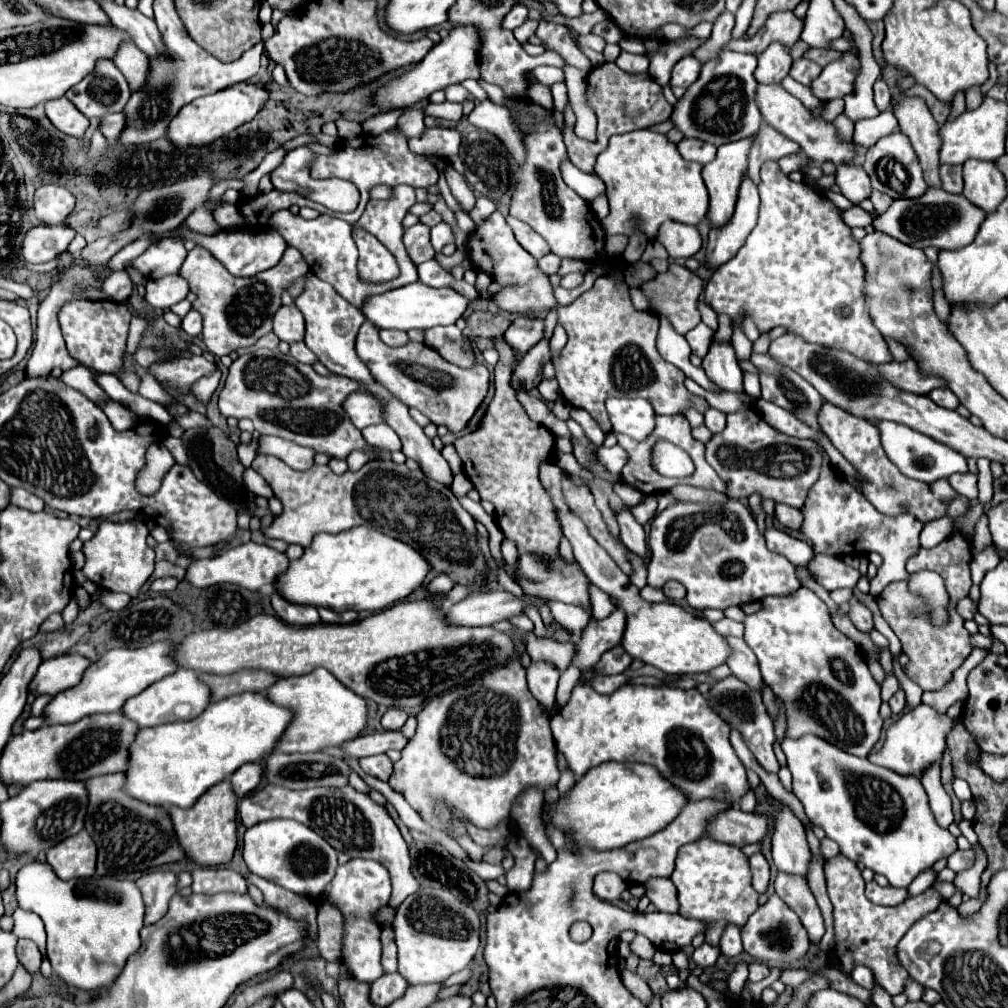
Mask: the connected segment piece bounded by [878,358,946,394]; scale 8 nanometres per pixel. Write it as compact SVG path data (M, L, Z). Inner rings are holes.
M906 360L906 362L888 362L888 364L880 364L878 372L884 380L888 380L892 386L904 390L904 392L912 392L912 394L928 394L930 388L940 388L946 386L942 378L936 376L924 376L918 372L918 366L914 360Z

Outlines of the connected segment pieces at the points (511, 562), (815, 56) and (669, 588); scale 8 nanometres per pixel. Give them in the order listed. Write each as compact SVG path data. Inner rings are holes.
M506 538L502 542L502 556L506 560L506 568L514 572L518 568L518 564L516 564L518 562L518 552L516 552L516 546L510 540L506 540Z
M812 48L812 50L808 50L804 56L812 58L812 60L818 62L820 66L826 66L826 64L830 64L830 62L834 62L834 60L840 60L840 58L842 58L842 52L826 50L826 48Z
M668 580L662 588L662 592L668 596L668 598L674 598L674 600L680 600L686 596L686 588L678 582L678 580Z

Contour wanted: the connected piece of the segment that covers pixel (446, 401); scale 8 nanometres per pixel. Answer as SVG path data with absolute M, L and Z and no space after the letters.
M368 322L360 326L356 336L356 354L370 368L374 380L390 394L408 404L408 408L420 410L434 424L446 424L450 432L460 432L468 424L488 392L490 374L484 364L476 364L472 368L454 366L436 350L420 342L408 342L406 346L390 348L380 340L378 328L372 328Z

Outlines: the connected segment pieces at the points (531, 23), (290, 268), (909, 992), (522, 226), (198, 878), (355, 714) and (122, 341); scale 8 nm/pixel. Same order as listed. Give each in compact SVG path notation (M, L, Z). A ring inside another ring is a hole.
M526 18L526 22L514 30L514 36L516 36L516 40L524 44L524 42L526 42L526 40L528 40L528 38L530 38L534 32L536 32L536 26L538 26L538 22L536 22L536 20L532 20L532 18Z
M200 246L190 250L180 274L188 280L190 290L198 296L192 308L196 308L204 318L204 346L214 356L224 356L242 346L256 344L260 336L272 330L272 316L282 304L282 290L286 290L290 280L308 274L308 270L310 268L304 262L302 254L291 246L287 247L282 260L274 268L264 270L252 278L234 278L220 262L216 262L216 258L210 256L210 252Z
M908 980L906 982L906 988L904 988L904 994L908 996L908 1000L912 1000L912 1002L918 1002L920 998L922 998L922 986L918 984L918 982L914 982L914 980Z
M508 216L506 220L508 220L508 224L512 226L514 236L516 236L516 240L520 242L520 246L522 246L524 250L528 250L534 258L542 258L544 254L550 252L550 248L548 248L548 244L544 242L544 238L542 238L540 234L536 234L526 222L522 222L522 220L514 218L514 216Z
M198 868L192 872L194 894L218 894L218 892L236 892L246 894L248 882L234 870L228 868Z
M316 668L310 674L280 678L264 692L274 704L292 712L292 720L280 740L276 742L276 752L320 752L326 746L338 746L344 740L356 738L366 724L366 700L352 690L348 690L342 682L336 680L328 670Z
M110 300L72 301L72 304L64 306L58 314L60 328L62 328L70 356L88 368L92 368L92 364L101 364L101 371L118 376L126 388L137 394L140 377L136 373L123 370L123 355L126 352L126 336L128 336L130 318L132 318L132 312L124 304L110 302Z

